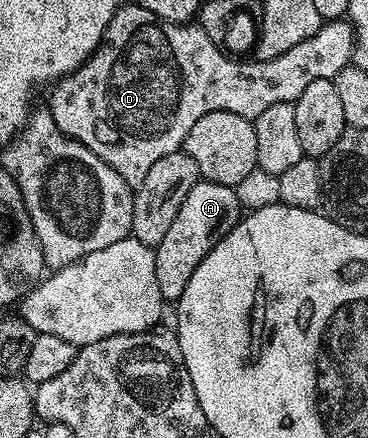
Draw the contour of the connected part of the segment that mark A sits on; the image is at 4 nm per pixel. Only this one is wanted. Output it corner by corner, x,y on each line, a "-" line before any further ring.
207,181
196,182
190,193
186,193
186,201
182,201
182,209
178,209
178,217
174,217
166,237
162,237
154,249
154,273
158,277
161,297
166,301
179,299
182,289
186,289
186,281
190,281
190,273
194,273
194,269
204,260
213,242
240,222
241,218
242,208
235,187

